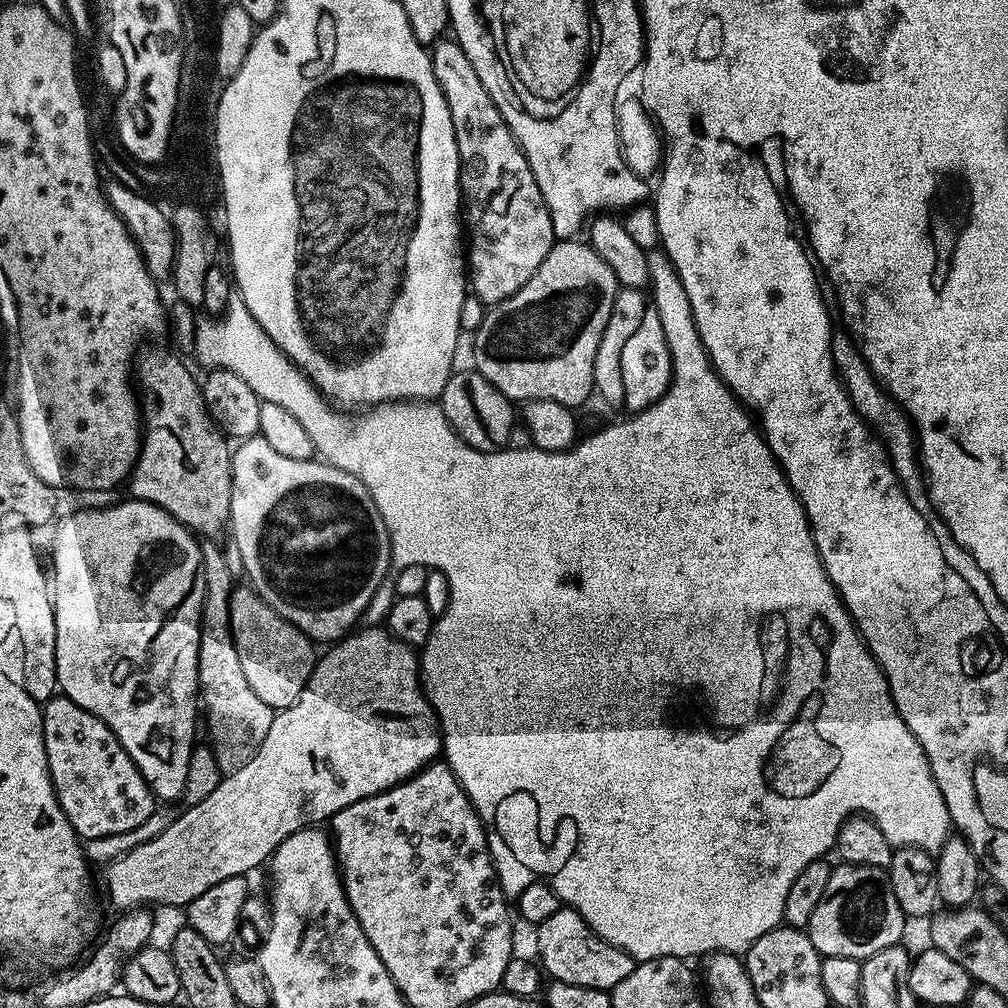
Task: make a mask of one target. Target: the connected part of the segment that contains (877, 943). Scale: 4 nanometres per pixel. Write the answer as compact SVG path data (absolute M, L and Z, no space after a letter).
M841 863L833 867L826 894L822 894L822 902L818 902L814 914L810 914L806 931L821 957L854 958L863 962L867 956L878 954L878 950L897 947L904 923L904 911L898 906L898 898L894 898L885 869Z

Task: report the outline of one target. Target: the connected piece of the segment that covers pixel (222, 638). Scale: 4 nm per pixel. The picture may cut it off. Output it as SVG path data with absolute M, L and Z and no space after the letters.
M204 542L200 544L202 567L204 570L204 609L200 615L200 641L198 642L198 682L200 683L199 703L202 712L208 715L208 732L212 735L210 747L215 753L215 767L221 768L221 773L227 774L238 770L243 764L252 759L252 753L266 738L266 730L270 730L270 722L274 711L270 706L262 702L257 694L251 690L242 672L242 665L238 660L238 652L235 650L235 640L232 637L230 602L234 589L232 572L228 569L228 560L220 553L216 542Z

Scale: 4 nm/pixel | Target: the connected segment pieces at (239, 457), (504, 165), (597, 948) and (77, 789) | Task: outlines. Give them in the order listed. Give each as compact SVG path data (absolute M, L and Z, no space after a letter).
M259 434L239 445L240 449L232 452L232 497L230 498L230 536L236 539L236 552L244 563L244 572L248 575L247 583L255 589L256 595L268 603L282 618L288 620L309 637L313 642L328 640L327 642L339 642L349 635L359 625L360 616L367 608L367 604L374 597L374 592L383 585L384 580L389 579L388 568L393 567L392 547L386 530L386 522L382 522L382 514L378 514L378 506L374 506L374 498L362 486L354 474L346 474L346 470L338 470L333 464L320 458L299 460L298 458L282 458L278 450L270 447Z
M441 38L436 41L430 55L434 78L438 78L438 86L448 103L450 118L454 122L454 138L458 142L460 195L462 212L466 217L466 264L470 269L470 288L485 306L495 306L522 290L522 286L530 282L534 270L542 266L546 254L550 254L554 243L550 214L524 151L508 129L494 98L490 98L486 86L482 86L482 78L478 78L474 66L470 66L470 58L466 58L462 46L455 39Z
M561 906L556 913L550 915L539 924L538 928L538 960L543 971L552 975L553 981L561 980L574 986L602 988L610 990L634 970L637 961L627 956L620 948L606 943L580 913L567 906Z
M56 694L43 705L44 749L48 759L48 772L52 776L52 785L58 802L70 818L77 836L85 841L102 838L106 835L126 834L146 822L154 811L154 797L148 783L142 778L138 766L126 754L118 738L94 714L82 710L63 694Z

